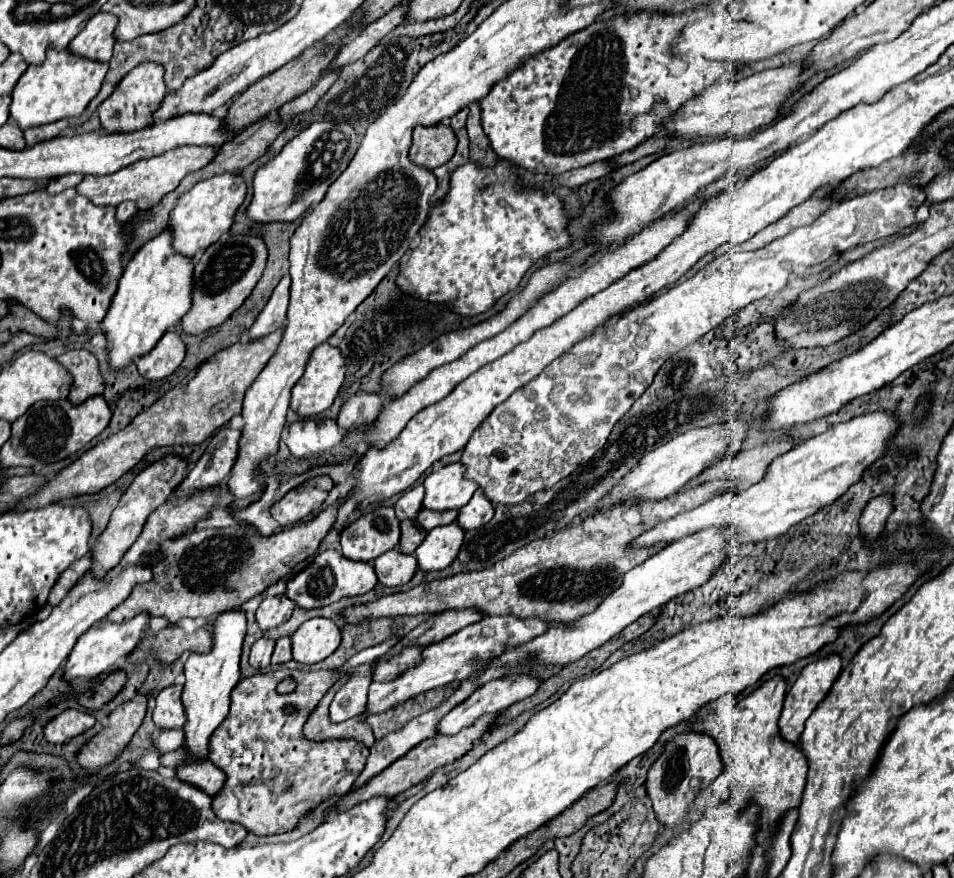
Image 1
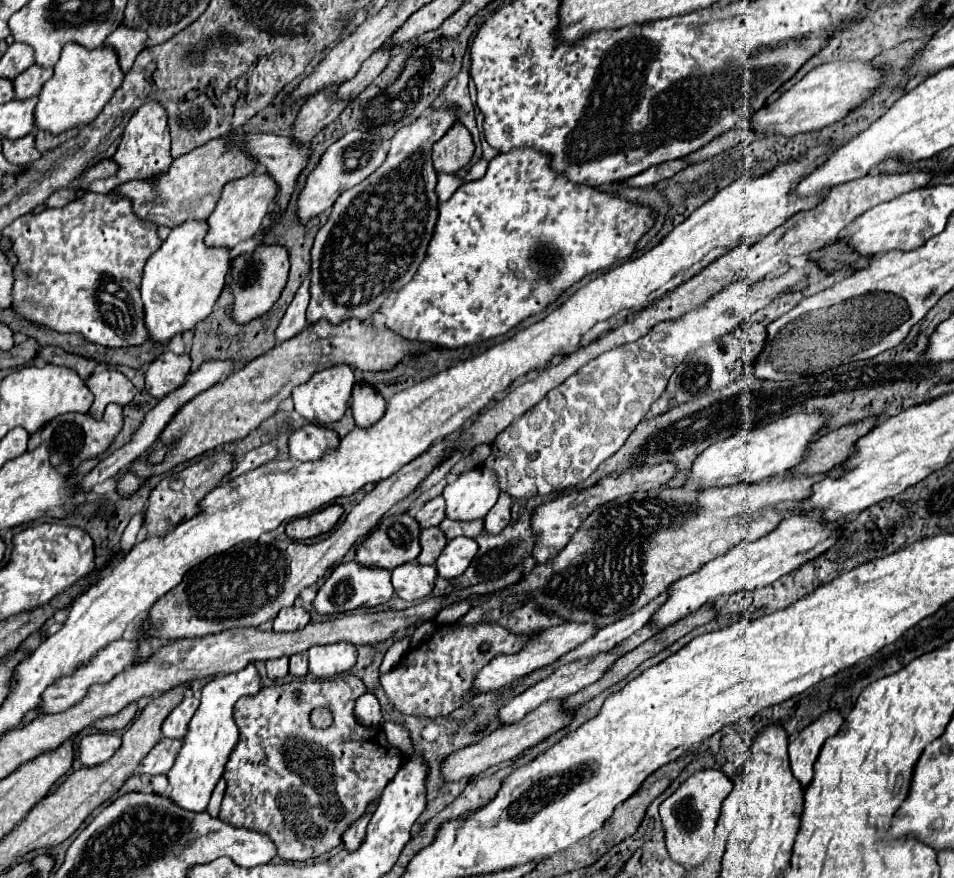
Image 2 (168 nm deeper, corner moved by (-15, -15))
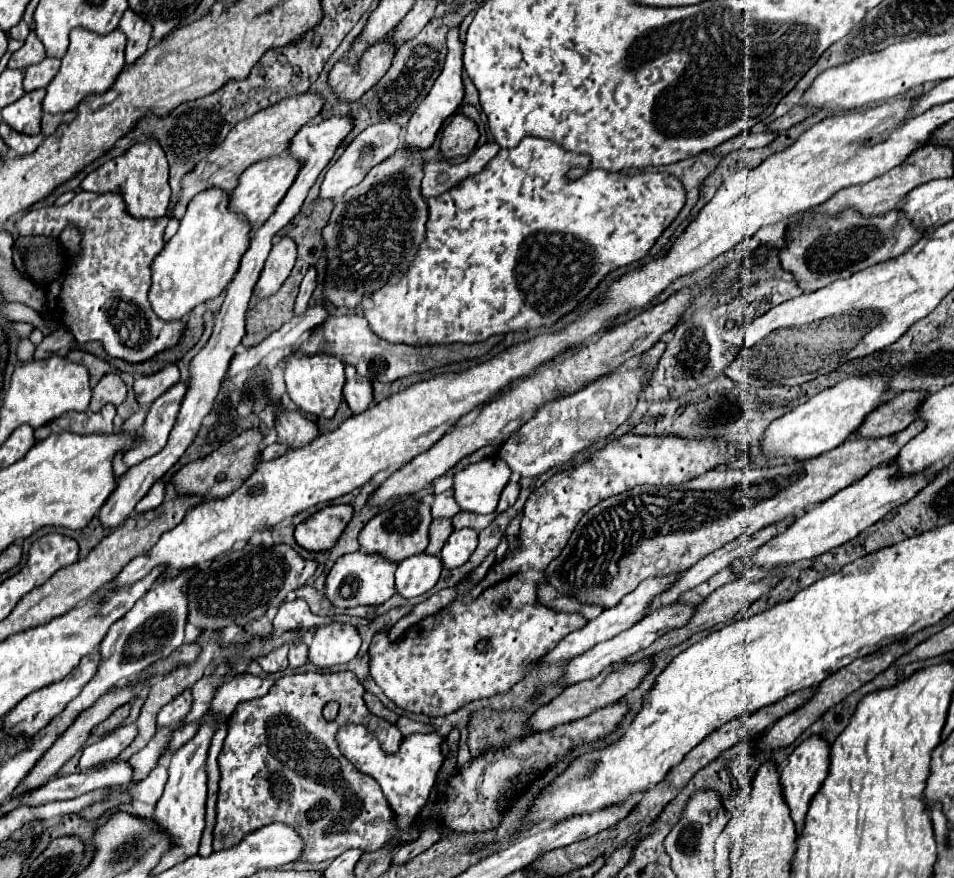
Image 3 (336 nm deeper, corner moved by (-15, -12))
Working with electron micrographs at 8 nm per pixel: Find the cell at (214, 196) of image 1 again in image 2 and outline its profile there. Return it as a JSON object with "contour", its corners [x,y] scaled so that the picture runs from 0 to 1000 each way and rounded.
{"contour":[[[262,197],[258,202],[252,202],[247,206],[241,206],[235,211],[233,222],[226,231],[226,238],[216,249],[218,265],[214,270],[214,277],[218,281],[237,281],[243,284],[249,277],[266,270],[275,256],[277,245],[281,243],[283,229],[287,227],[291,213],[287,204],[281,197]]]}

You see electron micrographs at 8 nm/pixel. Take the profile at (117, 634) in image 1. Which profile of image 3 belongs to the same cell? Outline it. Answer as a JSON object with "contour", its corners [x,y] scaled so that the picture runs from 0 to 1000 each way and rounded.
{"contour":[[[96,743],[94,747],[88,747],[88,752],[84,752],[84,756],[69,770],[69,772],[65,772],[63,777],[59,777],[59,779],[55,779],[55,781],[50,781],[50,784],[44,784],[44,786],[40,786],[40,788],[34,788],[31,793],[27,793],[13,811],[8,811],[6,815],[4,815],[4,820],[2,820],[2,831],[8,836],[8,838],[36,838],[40,831],[44,831],[57,815],[61,815],[67,806],[69,806],[69,802],[73,800],[73,797],[78,797],[84,788],[86,788],[86,784],[92,779],[92,774],[101,768],[101,756],[105,754],[105,747],[101,745],[101,743]]]}

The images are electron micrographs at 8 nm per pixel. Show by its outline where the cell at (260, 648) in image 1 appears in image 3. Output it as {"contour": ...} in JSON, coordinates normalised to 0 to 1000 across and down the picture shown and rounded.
{"contour":[[[296,733],[294,738],[287,738],[285,743],[273,747],[273,749],[270,749],[270,756],[273,756],[275,763],[281,765],[281,768],[300,763],[300,759],[302,759],[302,733]]]}

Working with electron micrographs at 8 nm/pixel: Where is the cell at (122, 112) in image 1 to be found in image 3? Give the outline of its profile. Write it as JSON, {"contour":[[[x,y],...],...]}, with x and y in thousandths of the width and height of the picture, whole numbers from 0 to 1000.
{"contour":[[[155,159],[153,164],[138,166],[132,175],[94,196],[84,212],[86,216],[99,219],[99,221],[113,221],[113,219],[128,221],[132,241],[140,248],[172,248],[176,244],[176,232],[178,232],[176,185],[172,180],[168,164],[164,164],[164,159]]]}

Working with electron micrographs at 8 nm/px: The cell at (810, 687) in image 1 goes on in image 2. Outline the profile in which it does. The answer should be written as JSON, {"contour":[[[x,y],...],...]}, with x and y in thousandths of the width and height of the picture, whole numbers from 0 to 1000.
{"contour":[[[878,808],[864,810],[857,819],[853,819],[847,828],[843,828],[832,844],[828,844],[826,858],[832,885],[845,896],[851,890],[851,874],[853,867],[868,839],[872,839],[881,826],[885,823],[885,817]]]}

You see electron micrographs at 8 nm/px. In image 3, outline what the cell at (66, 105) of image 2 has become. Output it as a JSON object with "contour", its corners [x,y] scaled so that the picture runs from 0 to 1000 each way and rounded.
{"contour":[[[78,32],[73,36],[73,52],[69,64],[65,66],[63,82],[57,87],[57,91],[48,100],[46,112],[46,128],[63,130],[78,125],[88,109],[92,107],[107,107],[115,100],[115,96],[122,91],[122,84],[130,77],[130,52],[132,41],[126,34],[119,34],[115,39],[101,39],[90,32]]]}

